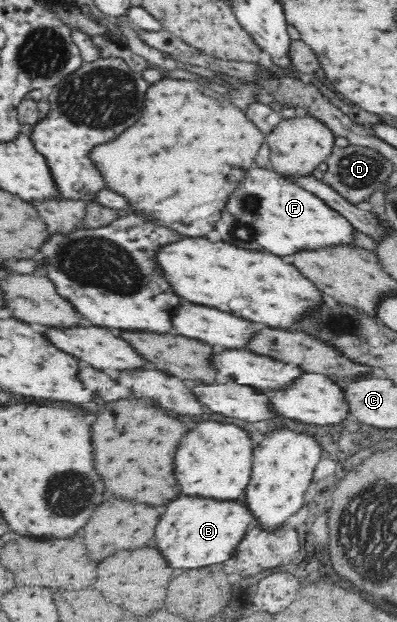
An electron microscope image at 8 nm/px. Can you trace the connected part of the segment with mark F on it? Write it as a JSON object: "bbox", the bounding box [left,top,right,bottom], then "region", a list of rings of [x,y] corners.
{"bbox":[216,166,357,256],"region":[[[258,166],[231,193],[216,224],[225,242],[231,242],[239,248],[261,250],[279,256],[291,256],[303,250],[321,250],[341,244],[351,246],[355,244],[357,234],[349,219],[327,206],[319,195],[277,174],[273,168],[261,170]]]}

